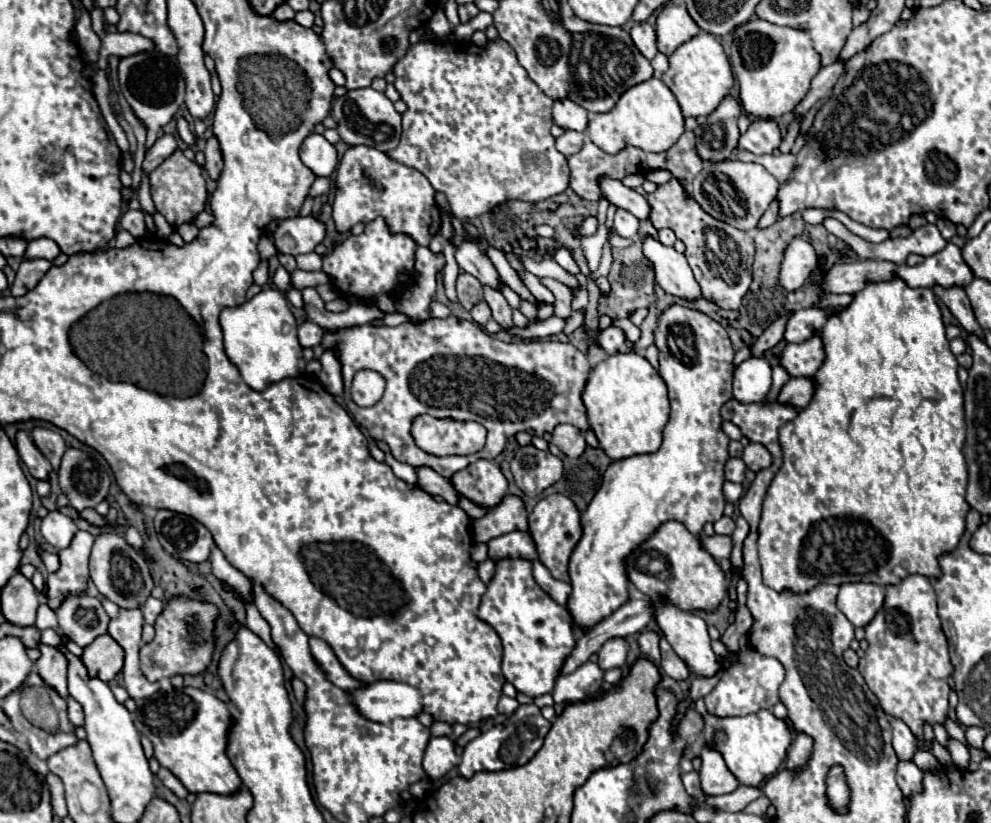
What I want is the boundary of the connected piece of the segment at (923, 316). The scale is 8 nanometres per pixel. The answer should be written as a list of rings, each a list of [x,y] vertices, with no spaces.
[[[900,276],[884,282],[866,282],[866,288],[854,294],[854,300],[838,314],[826,318],[820,328],[826,358],[818,372],[812,376],[814,396],[810,404],[798,412],[798,416],[780,428],[780,446],[784,454],[782,468],[772,478],[764,502],[762,518],[758,524],[758,554],[762,566],[762,582],[778,592],[790,590],[804,594],[818,584],[846,584],[846,582],[874,582],[880,586],[898,584],[908,574],[922,574],[936,578],[940,574],[938,556],[952,552],[964,532],[966,512],[970,506],[964,500],[966,494],[966,462],[962,454],[966,426],[964,426],[964,396],[958,382],[958,362],[948,348],[942,312],[936,296],[930,288],[910,288]]]

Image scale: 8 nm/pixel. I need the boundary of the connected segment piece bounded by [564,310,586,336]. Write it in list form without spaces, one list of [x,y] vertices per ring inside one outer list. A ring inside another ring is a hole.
[[[576,310],[568,320],[566,320],[566,326],[564,326],[564,334],[572,334],[576,328],[580,328],[584,324],[584,318],[586,318],[586,310]]]

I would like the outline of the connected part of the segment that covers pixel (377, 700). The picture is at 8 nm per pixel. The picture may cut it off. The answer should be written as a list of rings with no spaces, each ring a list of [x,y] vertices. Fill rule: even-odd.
[[[380,680],[364,688],[348,690],[356,710],[378,724],[388,724],[394,718],[410,718],[422,710],[420,692],[404,682]]]

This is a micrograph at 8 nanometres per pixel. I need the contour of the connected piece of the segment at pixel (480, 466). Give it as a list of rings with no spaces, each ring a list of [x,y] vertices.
[[[484,458],[470,464],[470,468],[456,472],[450,482],[460,494],[486,508],[498,504],[498,500],[502,500],[508,492],[508,482],[500,468],[492,460]]]

